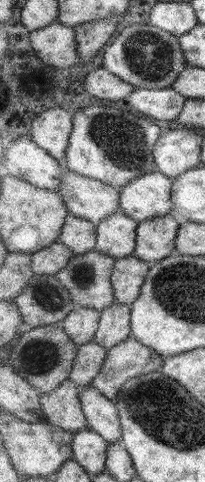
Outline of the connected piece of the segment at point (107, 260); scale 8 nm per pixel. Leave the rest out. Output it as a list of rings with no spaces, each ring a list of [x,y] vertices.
[[[93,250],[74,255],[56,277],[72,294],[75,306],[102,312],[116,304],[112,285],[112,268],[115,265],[115,257]]]

